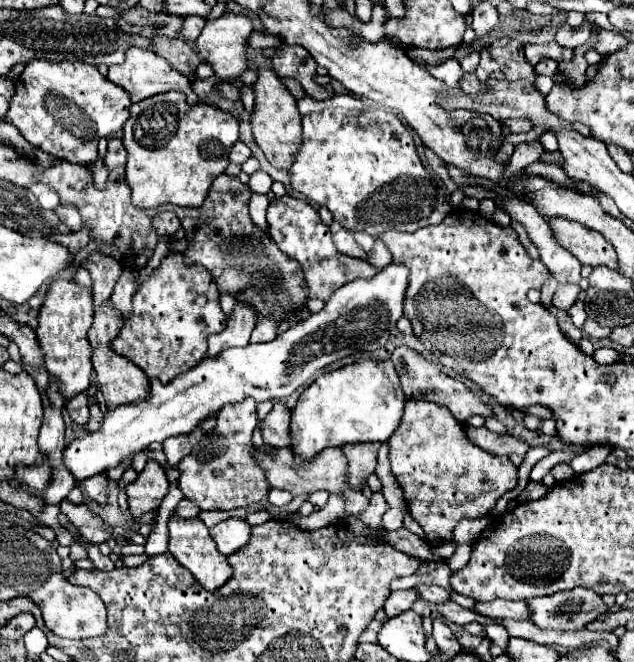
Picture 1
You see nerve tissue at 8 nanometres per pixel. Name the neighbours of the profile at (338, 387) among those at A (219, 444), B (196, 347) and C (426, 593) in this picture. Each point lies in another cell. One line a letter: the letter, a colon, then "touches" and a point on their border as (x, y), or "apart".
A: apart
B: apart
C: apart

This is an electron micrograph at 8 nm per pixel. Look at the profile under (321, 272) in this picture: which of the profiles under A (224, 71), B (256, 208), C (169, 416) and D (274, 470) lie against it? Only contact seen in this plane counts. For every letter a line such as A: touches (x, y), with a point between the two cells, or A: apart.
A: apart
B: touches (266, 217)
C: touches (350, 282)
D: apart

